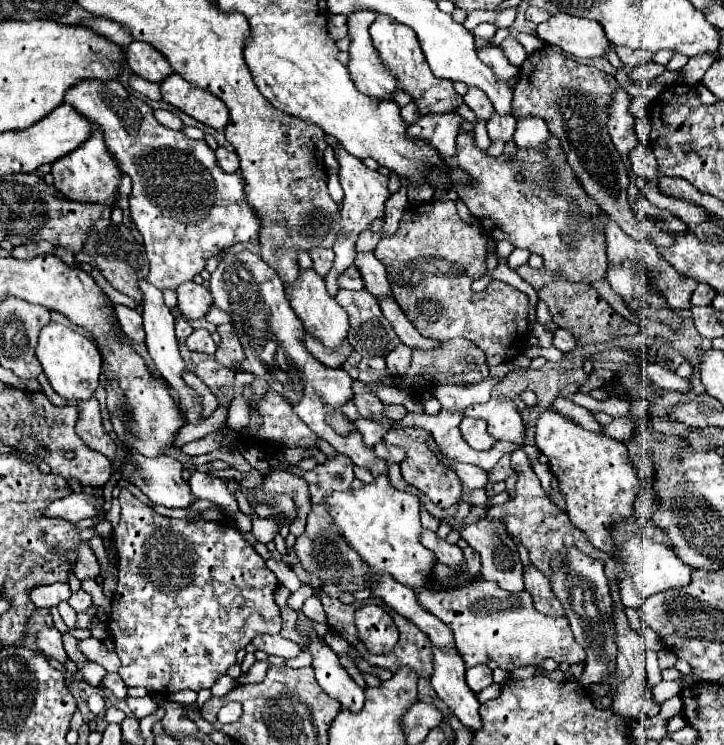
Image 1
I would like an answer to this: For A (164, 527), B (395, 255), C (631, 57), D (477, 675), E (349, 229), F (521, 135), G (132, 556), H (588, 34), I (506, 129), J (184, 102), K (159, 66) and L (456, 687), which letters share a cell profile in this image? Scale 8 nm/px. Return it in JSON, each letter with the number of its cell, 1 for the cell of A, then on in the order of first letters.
{"A":1,"B":2,"C":3,"D":4,"E":5,"F":6,"G":1,"H":7,"I":8,"J":9,"K":10,"L":11}

